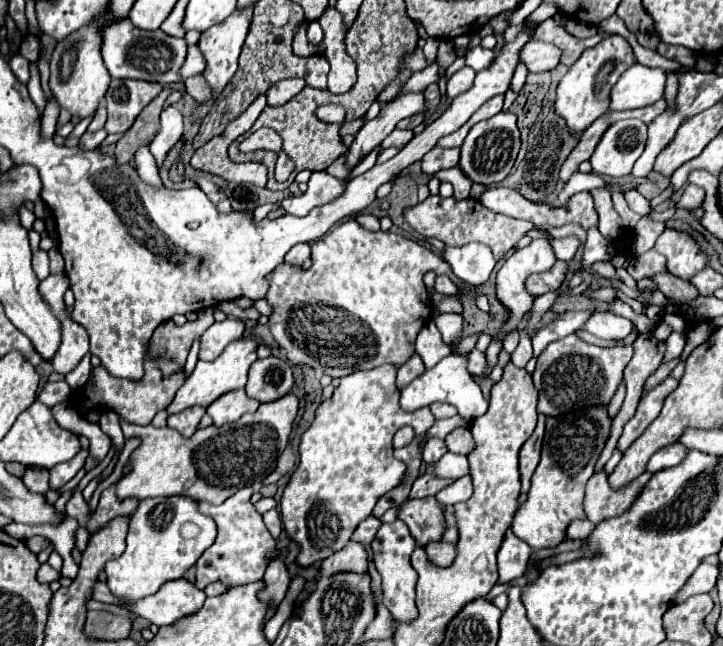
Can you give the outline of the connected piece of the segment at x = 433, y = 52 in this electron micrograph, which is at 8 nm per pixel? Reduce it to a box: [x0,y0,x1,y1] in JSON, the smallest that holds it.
[423,37,439,65]

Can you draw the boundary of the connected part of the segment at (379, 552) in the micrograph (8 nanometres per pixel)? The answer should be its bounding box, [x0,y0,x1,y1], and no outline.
[371,520,417,622]

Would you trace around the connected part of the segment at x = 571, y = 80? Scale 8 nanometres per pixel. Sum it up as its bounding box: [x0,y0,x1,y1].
[555,34,637,132]

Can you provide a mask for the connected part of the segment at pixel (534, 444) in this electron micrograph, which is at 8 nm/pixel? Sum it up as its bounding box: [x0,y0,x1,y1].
[519,414,545,492]

